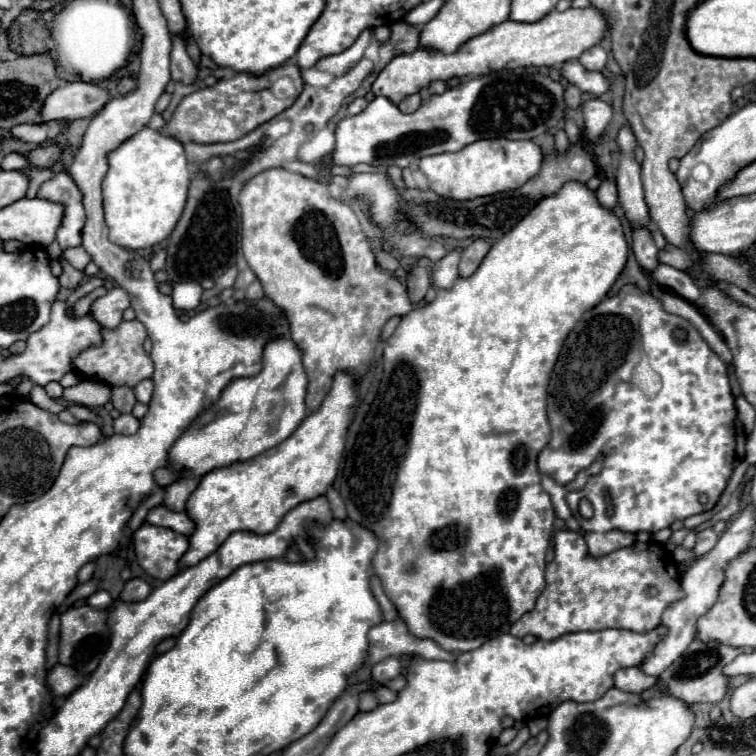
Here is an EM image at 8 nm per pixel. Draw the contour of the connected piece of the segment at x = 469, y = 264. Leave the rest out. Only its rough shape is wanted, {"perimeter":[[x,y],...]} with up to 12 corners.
{"perimeter":[[477,238],[463,250],[459,276],[471,276],[487,256],[489,242]]}

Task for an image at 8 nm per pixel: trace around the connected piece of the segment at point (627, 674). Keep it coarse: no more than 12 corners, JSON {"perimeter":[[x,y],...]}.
{"perimeter":[[621,668],[613,676],[613,686],[639,694],[651,688],[655,678],[643,676],[639,668]]}

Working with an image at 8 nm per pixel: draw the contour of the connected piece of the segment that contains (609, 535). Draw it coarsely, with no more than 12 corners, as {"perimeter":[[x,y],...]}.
{"perimeter":[[587,532],[589,556],[601,558],[635,544],[629,532]]}

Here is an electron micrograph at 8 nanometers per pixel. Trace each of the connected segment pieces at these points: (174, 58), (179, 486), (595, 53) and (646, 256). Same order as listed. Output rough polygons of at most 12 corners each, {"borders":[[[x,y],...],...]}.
{"borders":[[[171,36],[171,78],[191,84],[197,66],[185,50],[185,40]],[[183,478],[167,486],[165,506],[185,510],[197,480]],[[591,46],[579,56],[587,70],[601,72],[607,52]],[[645,226],[633,228],[633,254],[643,270],[659,266],[659,250]]]}

